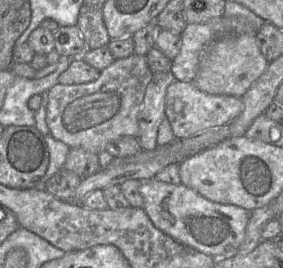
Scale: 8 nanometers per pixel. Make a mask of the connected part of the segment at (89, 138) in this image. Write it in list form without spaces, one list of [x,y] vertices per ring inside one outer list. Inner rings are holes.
[[[132,54],[127,58],[115,59],[111,65],[100,71],[94,81],[71,85],[56,84],[48,91],[46,107],[46,123],[51,134],[70,148],[83,148],[97,154],[118,138],[138,138],[138,115],[152,76],[146,56]]]

